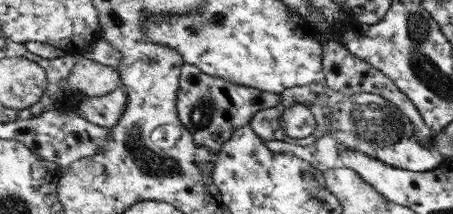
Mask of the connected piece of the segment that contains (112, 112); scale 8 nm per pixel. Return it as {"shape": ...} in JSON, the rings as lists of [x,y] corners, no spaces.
{"shape":[[[120,85],[113,94],[101,96],[98,100],[83,98],[75,113],[96,126],[111,127],[119,121],[126,103],[127,94]]]}

